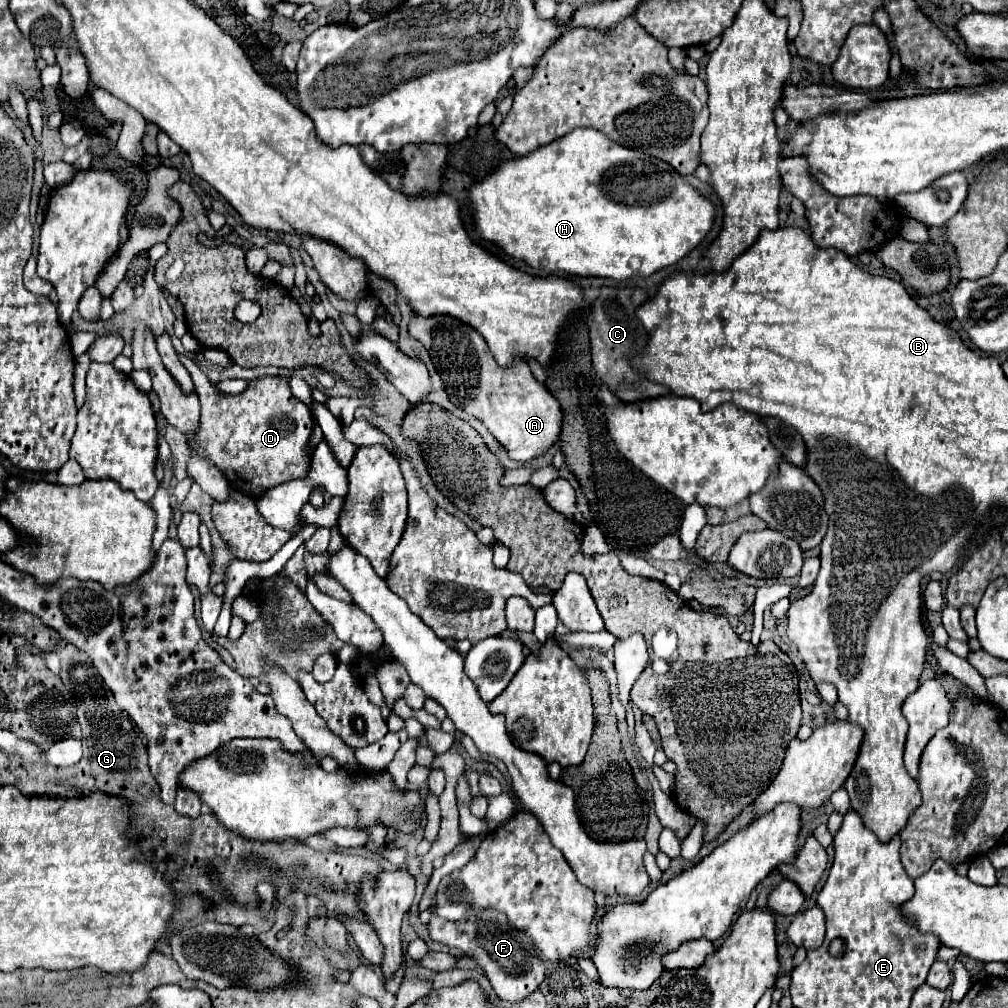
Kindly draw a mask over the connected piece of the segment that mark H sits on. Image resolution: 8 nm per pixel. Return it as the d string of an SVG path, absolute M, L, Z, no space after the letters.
M578 127L528 155L502 161L490 175L470 187L468 199L480 239L498 245L506 255L524 261L534 271L566 271L580 277L628 279L634 275L634 257L640 259L638 273L648 277L678 263L714 225L714 205L668 163L624 147L588 127Z

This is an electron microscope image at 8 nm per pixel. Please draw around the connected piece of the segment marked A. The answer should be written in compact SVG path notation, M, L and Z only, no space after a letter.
M420 317L410 321L410 335L424 343L432 363L444 383L448 399L482 421L494 439L506 449L514 461L530 461L544 455L558 443L562 429L562 411L556 397L534 379L528 363L516 361L512 367L502 369L480 333L468 325L460 325L454 317Z

